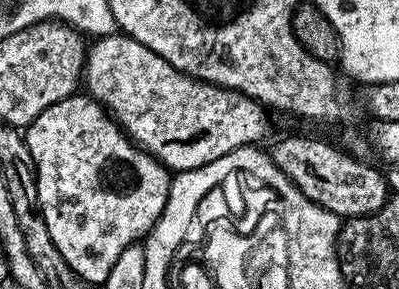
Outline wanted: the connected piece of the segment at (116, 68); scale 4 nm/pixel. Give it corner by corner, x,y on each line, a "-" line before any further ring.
115,32
99,37
95,42
98,43
95,46
93,43
86,51
85,93
105,108
134,145
151,154
167,170
177,172
212,164
212,160
220,160
220,156
236,148
261,143
261,138
269,132
271,115
267,107
256,100
172,68
164,56
156,56
152,48
144,48
144,44
132,40
127,34

